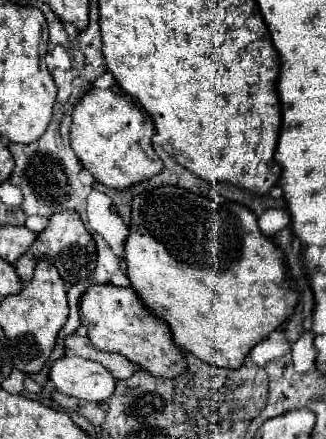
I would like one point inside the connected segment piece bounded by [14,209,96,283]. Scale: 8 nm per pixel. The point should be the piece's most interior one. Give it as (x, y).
(65, 242)

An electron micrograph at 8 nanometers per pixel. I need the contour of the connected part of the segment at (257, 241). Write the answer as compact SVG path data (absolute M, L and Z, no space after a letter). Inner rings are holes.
M162 185L162 187L154 187L152 191L144 191L140 195L136 195L132 199L132 221L130 221L130 235L126 237L126 243L124 243L124 257L122 261L126 263L126 275L132 283L132 289L136 291L136 295L142 299L144 307L158 319L166 321L168 327L172 329L172 339L178 347L182 347L184 351L196 355L198 359L206 361L206 363L212 363L216 367L230 367L230 369L236 369L242 365L244 357L248 355L248 351L262 339L266 339L266 335L270 331L274 331L280 323L286 321L286 317L294 311L296 303L298 303L298 295L286 287L284 283L284 263L282 263L282 251L278 249L278 245L266 237L260 229L258 229L258 223L256 223L256 215L242 207L240 203L232 203L228 201L228 207L226 205L220 205L220 203L214 203L210 199L200 199L188 191L182 191L180 187L172 187L172 185Z

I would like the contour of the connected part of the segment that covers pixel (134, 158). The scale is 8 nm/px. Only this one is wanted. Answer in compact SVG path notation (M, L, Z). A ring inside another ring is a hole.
M118 85L108 89L90 87L72 113L70 145L78 155L80 163L94 175L102 185L114 189L126 189L142 179L148 179L164 169L160 157L156 157L146 133L148 115L142 105L130 95L122 95Z

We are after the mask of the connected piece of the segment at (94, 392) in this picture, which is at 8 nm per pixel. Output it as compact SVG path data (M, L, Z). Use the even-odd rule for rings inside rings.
M64 355L52 363L50 381L56 391L84 401L104 401L114 393L116 379L100 363Z

